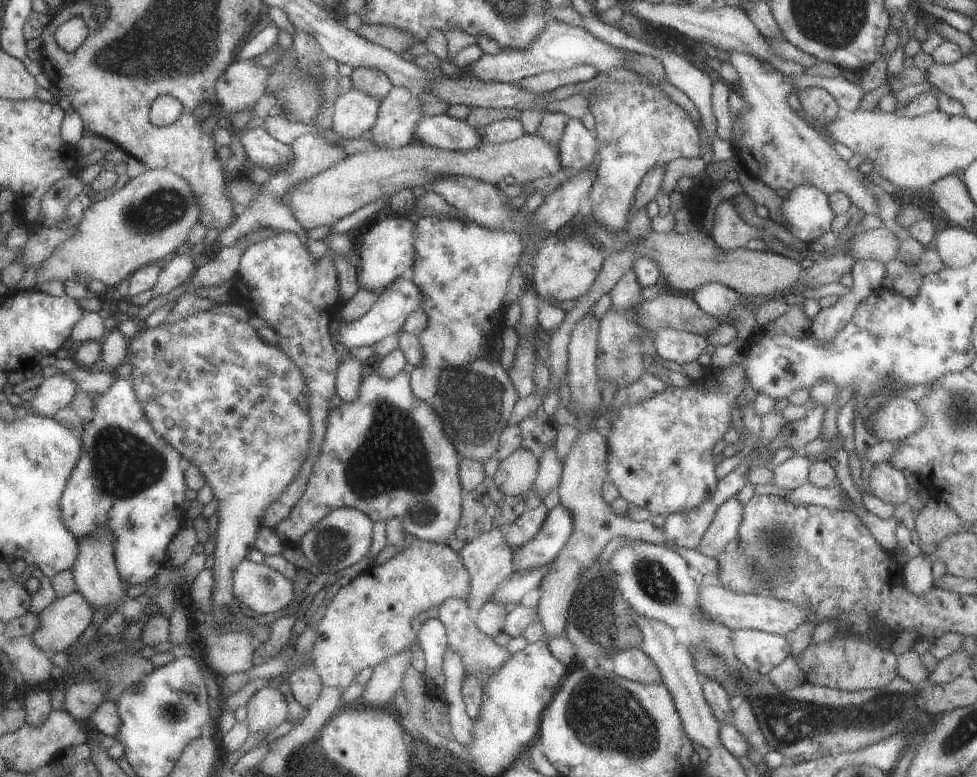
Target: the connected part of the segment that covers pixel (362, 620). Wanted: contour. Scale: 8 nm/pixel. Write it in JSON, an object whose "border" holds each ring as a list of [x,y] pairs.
{"border":[[[422,539],[414,541],[408,548],[402,550],[400,554],[396,554],[395,557],[390,558],[388,562],[382,564],[380,567],[377,568],[368,568],[366,571],[360,574],[356,579],[352,579],[351,582],[343,587],[340,587],[338,592],[334,594],[334,597],[331,599],[330,603],[328,604],[327,608],[325,609],[325,614],[321,618],[317,629],[318,629],[318,638],[314,642],[312,647],[312,656],[314,658],[314,668],[315,671],[318,673],[320,680],[323,682],[325,687],[334,687],[339,689],[344,689],[349,685],[352,685],[355,682],[356,675],[363,669],[363,668],[374,668],[376,665],[379,665],[383,660],[386,660],[388,657],[399,653],[402,649],[414,644],[413,633],[411,630],[410,622],[414,619],[420,612],[423,610],[428,611],[430,608],[434,608],[439,606],[448,598],[452,597],[460,597],[464,600],[467,600],[467,594],[469,593],[469,582],[470,582],[470,573],[466,570],[466,567],[462,564],[461,558],[459,554],[454,551],[450,545],[446,542],[437,543],[434,541],[423,541]]]}

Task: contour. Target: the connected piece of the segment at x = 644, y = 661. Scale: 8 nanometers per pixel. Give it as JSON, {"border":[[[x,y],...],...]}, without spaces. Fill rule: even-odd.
{"border":[[[628,647],[612,653],[609,658],[618,676],[641,683],[662,682],[658,667],[640,648]]]}

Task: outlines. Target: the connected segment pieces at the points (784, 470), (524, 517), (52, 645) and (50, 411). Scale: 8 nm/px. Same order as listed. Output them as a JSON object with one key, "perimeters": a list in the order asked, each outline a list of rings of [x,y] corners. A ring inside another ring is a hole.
{"perimeters":[[[[802,453],[792,455],[773,469],[773,481],[771,484],[789,489],[799,487],[809,480],[809,470],[812,463]]],[[[542,503],[538,508],[526,509],[514,522],[504,525],[501,529],[505,543],[514,550],[528,542],[537,533],[537,530],[540,530],[548,511],[548,508]]],[[[78,591],[56,597],[39,614],[40,625],[31,639],[46,654],[66,652],[89,627],[95,610]]],[[[57,372],[54,376],[46,377],[37,386],[29,401],[30,408],[34,415],[51,417],[70,402],[75,402],[74,396],[78,390],[75,381],[63,372]]]]}

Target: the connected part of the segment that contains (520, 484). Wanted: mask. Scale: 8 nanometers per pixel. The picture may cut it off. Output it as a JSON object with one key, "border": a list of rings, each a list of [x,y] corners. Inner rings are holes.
{"border":[[[520,447],[503,461],[493,475],[495,486],[509,497],[526,494],[533,488],[539,460],[529,451]]]}

